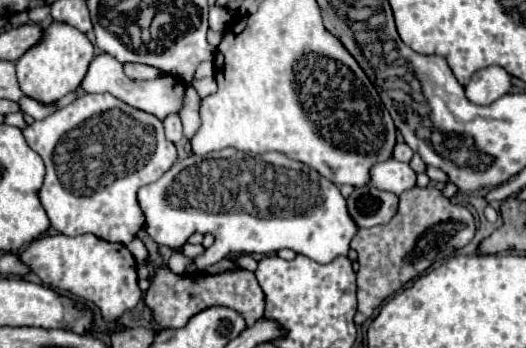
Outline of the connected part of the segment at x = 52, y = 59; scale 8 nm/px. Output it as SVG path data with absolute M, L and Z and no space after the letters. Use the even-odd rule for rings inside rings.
M52 20L42 30L42 40L16 62L20 88L26 96L32 96L40 102L54 102L80 86L92 58L94 44L84 32L78 32L78 28L70 28L70 24L62 24L62 20Z

